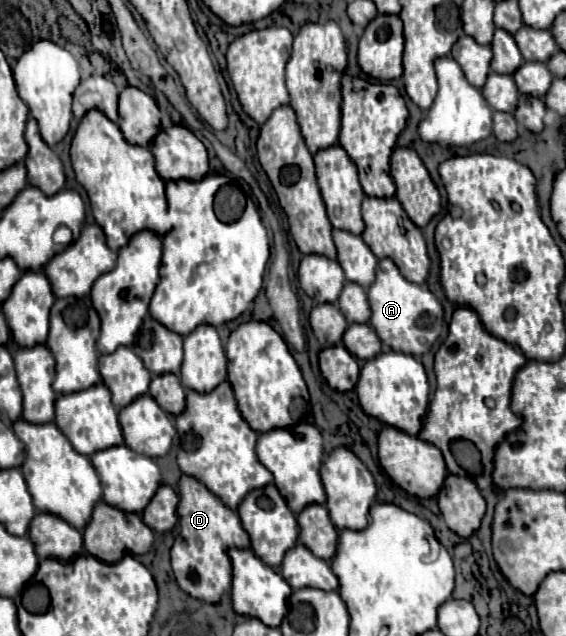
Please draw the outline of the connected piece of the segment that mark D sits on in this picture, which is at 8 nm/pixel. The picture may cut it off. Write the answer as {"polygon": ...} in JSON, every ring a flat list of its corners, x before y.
{"polygon":[[181,475,181,479,179,479,177,515,179,515,179,535,183,539,175,539,175,543,171,547,171,567,173,567,175,579,177,579,179,587,183,591,187,591,191,597,197,597,205,603,219,603,221,595,225,591,229,591,229,587,231,587,231,561,229,561,227,549,229,547,243,547,243,549,249,547,249,535,241,527,239,515,233,509,229,509,219,497,211,495,211,491,207,491,207,487,203,487,203,483,199,483,195,477,189,477,189,475]]}

